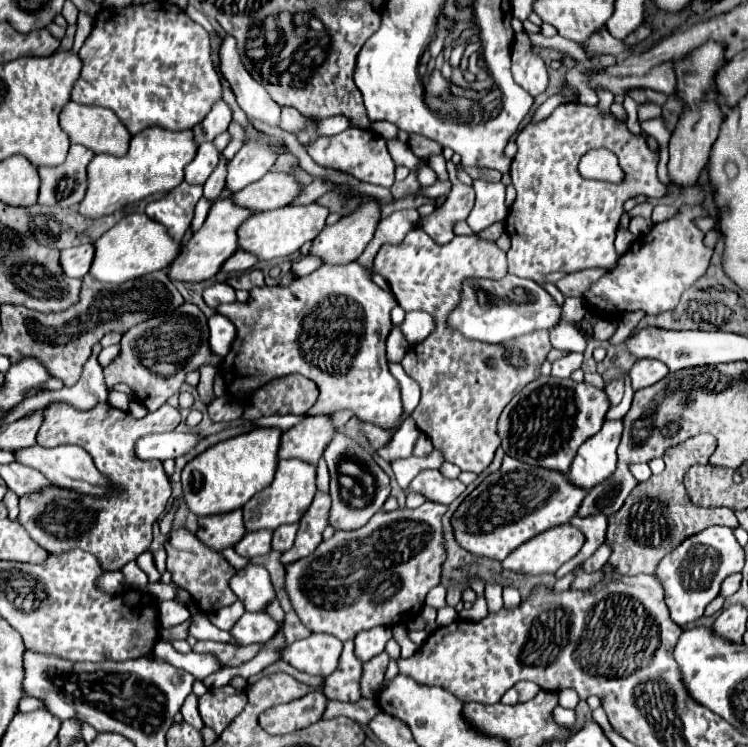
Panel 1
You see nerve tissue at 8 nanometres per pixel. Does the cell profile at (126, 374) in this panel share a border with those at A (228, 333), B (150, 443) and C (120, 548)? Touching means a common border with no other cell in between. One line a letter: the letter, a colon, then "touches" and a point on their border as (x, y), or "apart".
A: touches (208, 341)
B: apart
C: touches (159, 407)

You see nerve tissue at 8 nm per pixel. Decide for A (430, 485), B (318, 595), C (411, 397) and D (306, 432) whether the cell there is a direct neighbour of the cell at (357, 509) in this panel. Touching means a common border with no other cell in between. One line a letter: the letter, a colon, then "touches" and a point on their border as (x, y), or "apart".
A: apart
B: touches (360, 526)
C: apart
D: touches (329, 443)

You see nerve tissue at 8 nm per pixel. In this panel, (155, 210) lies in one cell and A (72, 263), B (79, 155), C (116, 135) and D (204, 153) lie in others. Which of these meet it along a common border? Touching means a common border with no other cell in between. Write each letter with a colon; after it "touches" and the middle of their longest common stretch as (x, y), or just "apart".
A: apart
B: apart
C: apart
D: touches (192, 184)

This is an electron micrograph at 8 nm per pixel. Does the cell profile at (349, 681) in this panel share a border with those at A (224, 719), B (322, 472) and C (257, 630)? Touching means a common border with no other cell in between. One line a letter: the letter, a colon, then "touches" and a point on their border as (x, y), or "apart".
A: apart
B: apart
C: apart

